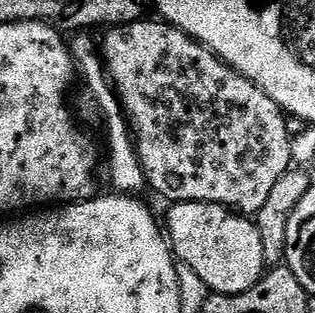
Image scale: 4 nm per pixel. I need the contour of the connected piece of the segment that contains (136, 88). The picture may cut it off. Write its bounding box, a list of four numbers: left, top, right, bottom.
[100,17,294,217]

